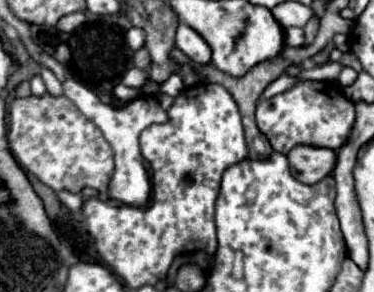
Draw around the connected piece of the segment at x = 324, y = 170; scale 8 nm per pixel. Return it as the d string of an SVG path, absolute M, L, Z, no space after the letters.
M293 147L293 151L287 153L291 173L297 181L305 185L313 185L327 177L337 161L335 151L329 151L327 147Z

